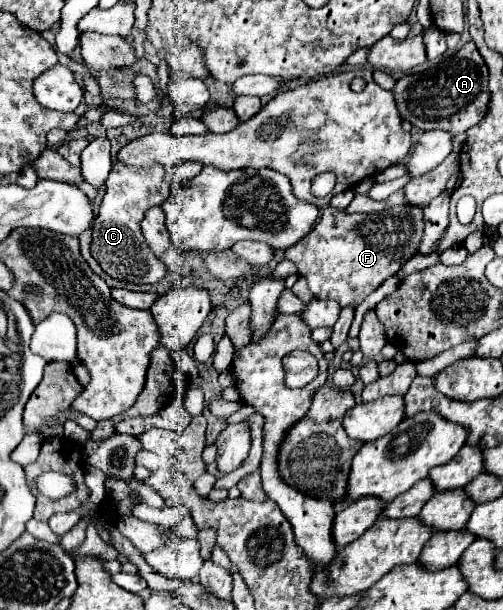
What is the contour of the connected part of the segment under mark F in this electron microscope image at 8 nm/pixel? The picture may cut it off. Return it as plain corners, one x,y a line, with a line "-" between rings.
402,204
374,214
348,214
328,206
314,230
286,250
286,258
298,266
300,276
308,280
318,300
336,300
342,308
348,304
358,306
378,288
378,282
394,276
402,264
418,252
422,234
422,206

